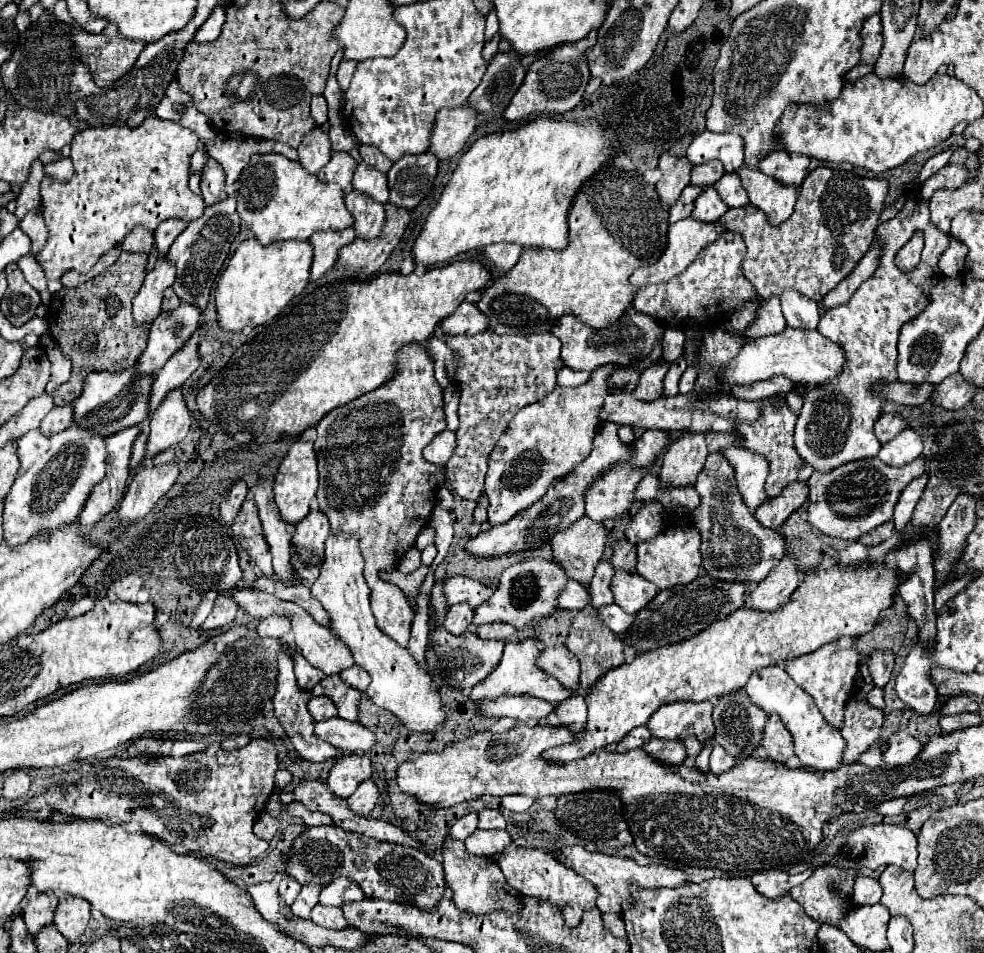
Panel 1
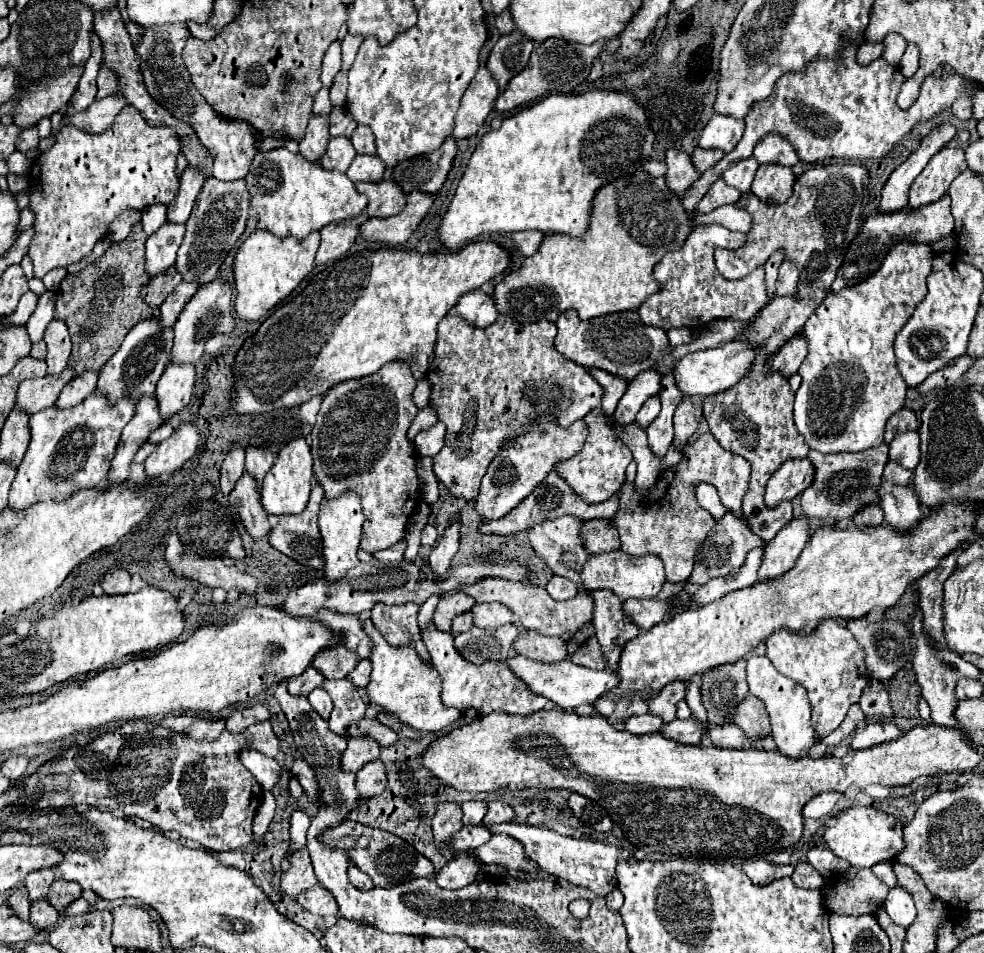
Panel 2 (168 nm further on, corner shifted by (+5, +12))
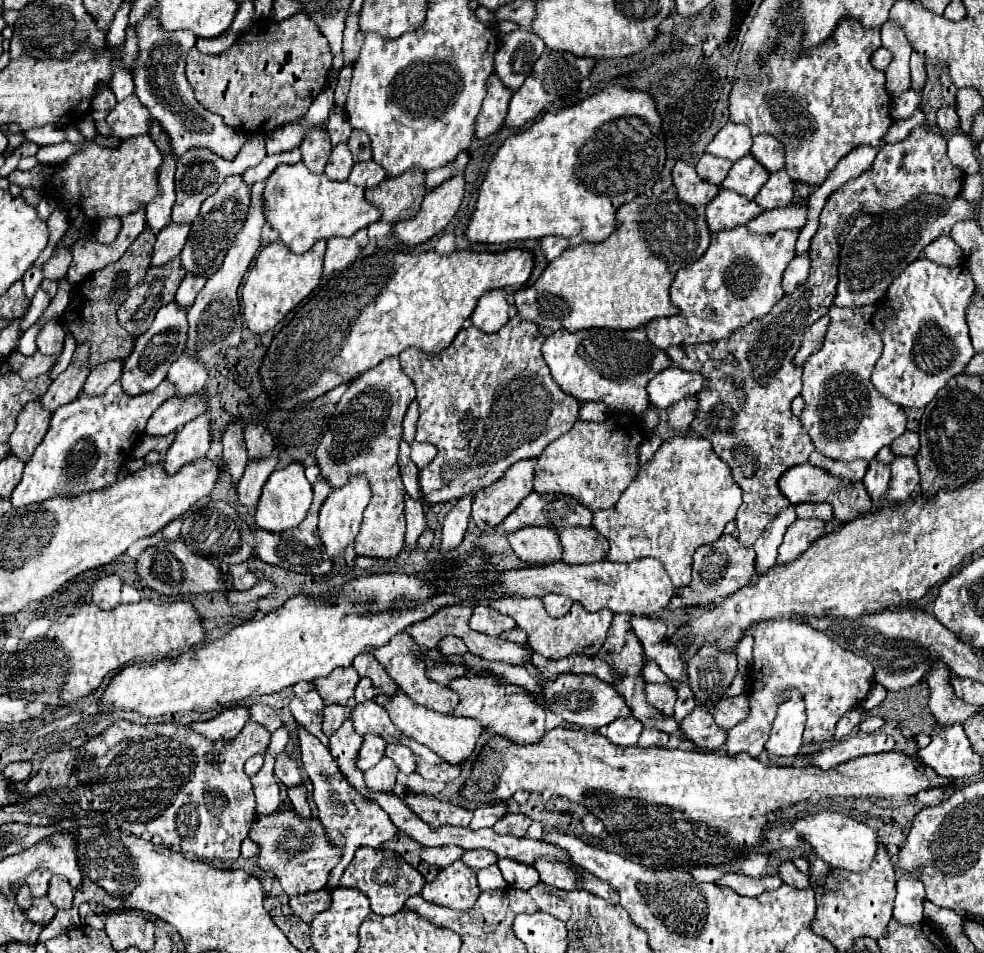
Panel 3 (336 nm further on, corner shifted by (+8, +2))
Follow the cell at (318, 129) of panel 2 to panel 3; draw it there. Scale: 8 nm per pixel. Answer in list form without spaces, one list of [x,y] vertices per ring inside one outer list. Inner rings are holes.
[[[311,128],[301,142],[303,162],[311,172],[321,174],[331,154],[331,140],[325,128]]]

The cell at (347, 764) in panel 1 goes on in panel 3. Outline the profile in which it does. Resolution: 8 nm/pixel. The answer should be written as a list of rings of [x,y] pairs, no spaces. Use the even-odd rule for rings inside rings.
[[[365,734],[363,738],[365,740],[363,740],[363,746],[361,746],[361,754],[359,754],[357,766],[359,766],[359,770],[365,772],[365,770],[373,768],[385,756],[387,742],[379,734]]]

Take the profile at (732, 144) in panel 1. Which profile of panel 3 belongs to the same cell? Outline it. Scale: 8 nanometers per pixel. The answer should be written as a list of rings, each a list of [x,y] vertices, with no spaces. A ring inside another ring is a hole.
[[[727,122],[727,126],[721,128],[713,138],[713,142],[707,146],[709,154],[727,158],[731,162],[737,162],[739,158],[749,154],[749,150],[751,150],[751,132],[747,126],[735,122]]]

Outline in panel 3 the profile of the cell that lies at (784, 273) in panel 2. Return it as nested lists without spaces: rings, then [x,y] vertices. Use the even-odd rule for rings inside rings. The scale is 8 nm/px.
[[[809,254],[795,256],[793,262],[789,262],[789,266],[787,266],[785,274],[783,274],[783,286],[785,286],[787,294],[791,294],[795,288],[799,288],[807,280],[809,268],[811,268]]]

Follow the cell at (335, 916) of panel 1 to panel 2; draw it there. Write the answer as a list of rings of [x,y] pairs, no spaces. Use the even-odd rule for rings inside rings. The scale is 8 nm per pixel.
[[[320,884],[312,890],[306,890],[302,892],[298,898],[296,898],[308,912],[316,914],[316,916],[336,916],[338,914],[338,904],[334,900],[334,896],[326,890],[326,888],[320,888]]]

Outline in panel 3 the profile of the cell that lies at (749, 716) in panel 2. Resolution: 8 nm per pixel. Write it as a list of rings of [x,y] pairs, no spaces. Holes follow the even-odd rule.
[[[741,694],[735,698],[723,698],[713,706],[711,714],[717,726],[721,726],[723,730],[731,730],[733,726],[737,726],[737,722],[741,722],[741,718],[747,718],[749,714],[747,694]]]

